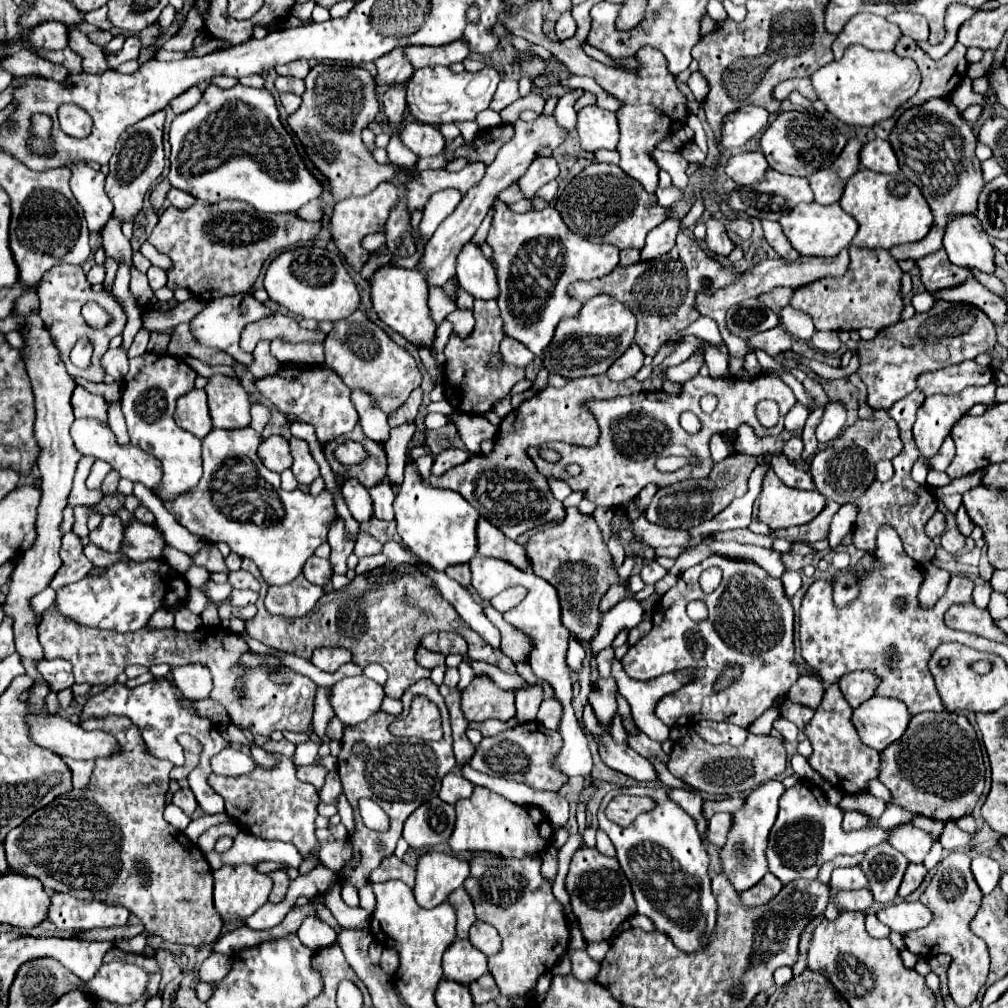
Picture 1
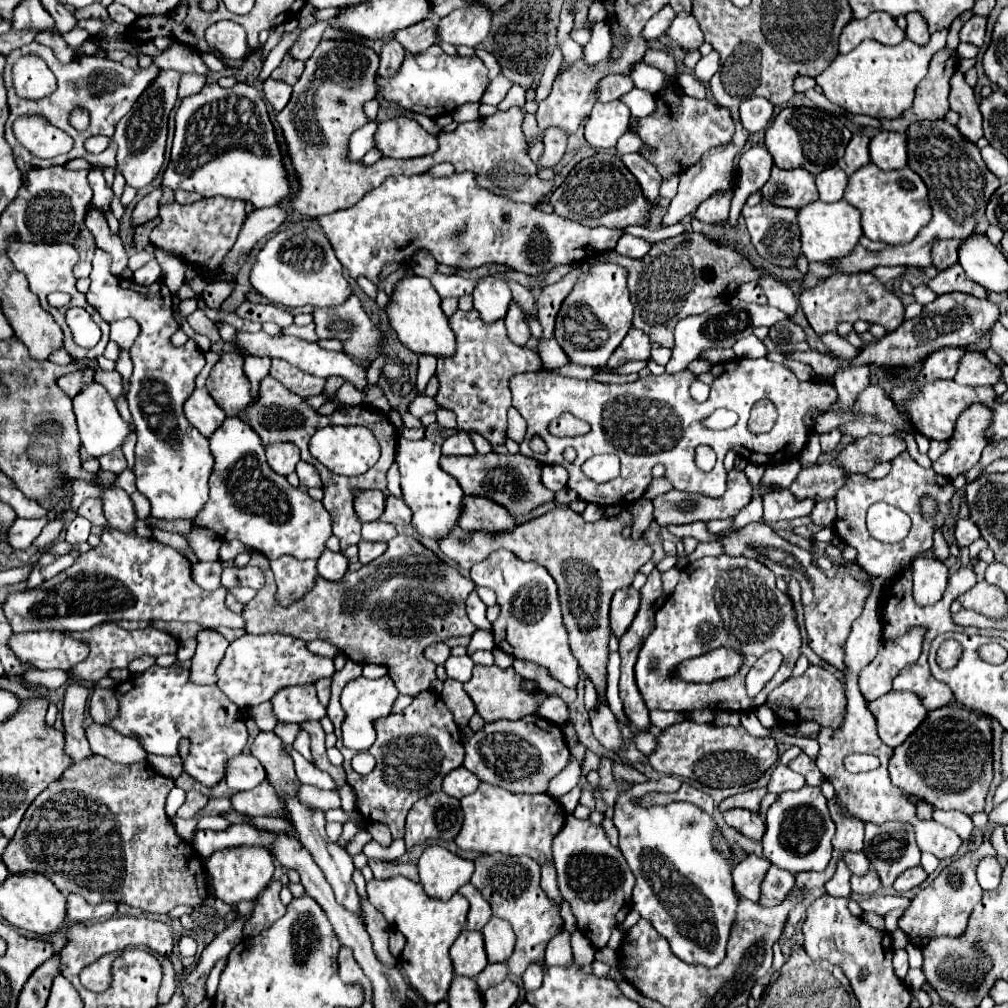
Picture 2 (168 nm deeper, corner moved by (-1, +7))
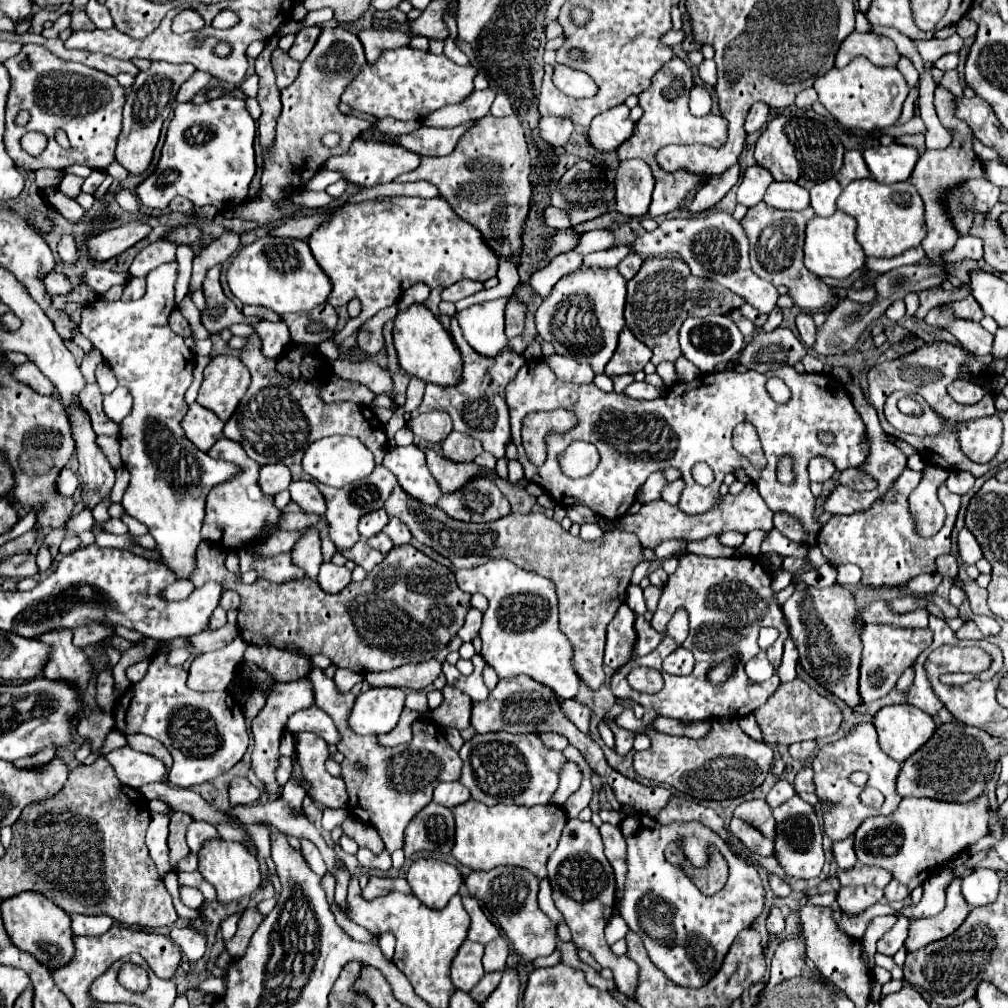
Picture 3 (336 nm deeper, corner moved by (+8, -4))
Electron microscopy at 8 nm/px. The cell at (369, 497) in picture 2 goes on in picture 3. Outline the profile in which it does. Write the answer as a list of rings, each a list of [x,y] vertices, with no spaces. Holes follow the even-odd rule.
[[[378,509],[378,511],[368,513],[366,517],[362,517],[358,529],[360,529],[360,535],[362,535],[364,539],[370,539],[370,537],[378,535],[378,533],[384,529],[386,523],[388,523],[386,511],[384,511],[384,509]]]

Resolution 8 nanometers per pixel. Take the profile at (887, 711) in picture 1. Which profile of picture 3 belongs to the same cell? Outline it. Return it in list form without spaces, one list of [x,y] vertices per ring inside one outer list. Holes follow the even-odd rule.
[[[888,705],[874,717],[880,747],[886,755],[904,763],[938,729],[934,717],[912,705]]]

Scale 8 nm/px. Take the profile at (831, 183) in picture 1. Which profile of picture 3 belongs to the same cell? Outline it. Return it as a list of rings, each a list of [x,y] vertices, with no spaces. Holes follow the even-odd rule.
[[[832,177],[810,191],[810,205],[818,217],[830,217],[836,211],[836,199],[842,193],[840,183]]]

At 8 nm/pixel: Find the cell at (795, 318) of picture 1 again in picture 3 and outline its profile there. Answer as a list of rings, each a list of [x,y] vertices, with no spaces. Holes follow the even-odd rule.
[[[710,209],[700,217],[670,217],[664,219],[654,231],[642,233],[634,241],[634,251],[646,257],[680,257],[696,277],[712,279],[732,293],[744,297],[760,313],[770,313],[776,307],[778,291],[768,281],[752,273],[748,261],[748,237],[740,221],[732,217],[730,211]]]

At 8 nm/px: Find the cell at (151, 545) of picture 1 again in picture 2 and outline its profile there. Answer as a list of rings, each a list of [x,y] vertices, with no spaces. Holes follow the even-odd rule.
[[[107,486],[101,492],[101,500],[109,528],[125,530],[125,534],[135,534],[135,522],[139,518],[135,514],[131,498],[123,490],[113,490]]]

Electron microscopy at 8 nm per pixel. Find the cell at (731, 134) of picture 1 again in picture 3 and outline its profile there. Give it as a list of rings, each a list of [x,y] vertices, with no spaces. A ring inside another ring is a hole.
[[[758,101],[756,105],[752,105],[752,107],[750,107],[750,113],[748,113],[748,117],[746,117],[746,123],[744,123],[746,133],[758,131],[758,129],[766,123],[768,111],[770,111],[770,107],[764,105],[764,103],[760,103],[760,101]]]

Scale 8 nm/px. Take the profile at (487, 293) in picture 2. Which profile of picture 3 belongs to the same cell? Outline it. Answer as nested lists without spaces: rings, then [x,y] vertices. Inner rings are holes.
[[[496,299],[456,313],[464,339],[472,349],[476,349],[476,353],[496,357],[496,353],[508,347],[508,337],[504,333],[504,307],[506,299]]]

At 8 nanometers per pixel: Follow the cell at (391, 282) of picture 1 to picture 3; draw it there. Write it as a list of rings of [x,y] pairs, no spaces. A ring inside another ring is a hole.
[[[412,305],[406,311],[400,311],[394,319],[394,345],[398,351],[400,367],[412,375],[422,379],[424,383],[434,385],[456,385],[462,373],[462,357],[456,349],[452,335],[442,327],[442,323],[434,317],[430,309],[424,305]]]

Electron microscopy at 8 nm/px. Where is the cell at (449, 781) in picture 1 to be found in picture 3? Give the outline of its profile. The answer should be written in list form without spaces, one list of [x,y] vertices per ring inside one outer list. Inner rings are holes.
[[[452,781],[452,783],[440,783],[436,789],[434,789],[434,803],[440,803],[444,807],[456,807],[460,803],[466,803],[470,799],[470,791],[458,783],[458,781]]]

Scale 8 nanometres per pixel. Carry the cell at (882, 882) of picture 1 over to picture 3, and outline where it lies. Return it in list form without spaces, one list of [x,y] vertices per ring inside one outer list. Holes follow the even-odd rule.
[[[982,793],[976,801],[948,803],[930,797],[904,797],[892,815],[866,819],[854,833],[854,849],[860,863],[888,869],[910,891],[956,859],[972,843],[988,835],[988,797]]]

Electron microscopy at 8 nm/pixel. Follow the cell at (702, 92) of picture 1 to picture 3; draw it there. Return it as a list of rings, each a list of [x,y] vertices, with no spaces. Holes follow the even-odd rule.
[[[706,59],[706,61],[700,65],[700,69],[698,69],[698,75],[700,75],[700,79],[702,79],[704,83],[708,83],[708,85],[714,85],[714,83],[716,83],[716,63]]]

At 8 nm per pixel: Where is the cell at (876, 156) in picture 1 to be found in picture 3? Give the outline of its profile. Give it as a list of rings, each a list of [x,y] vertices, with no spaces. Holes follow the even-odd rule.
[[[892,143],[888,147],[870,147],[864,151],[864,161],[872,177],[880,183],[900,183],[906,181],[918,161],[920,153],[912,147]]]

